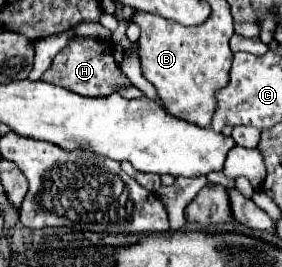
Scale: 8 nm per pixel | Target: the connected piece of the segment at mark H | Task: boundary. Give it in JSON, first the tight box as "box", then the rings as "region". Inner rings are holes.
{"box":[41,36,131,96],"region":[[[73,36],[69,44],[55,56],[53,64],[43,72],[41,76],[43,82],[55,84],[61,88],[67,88],[75,94],[81,96],[111,96],[123,86],[131,86],[129,78],[121,72],[113,58],[113,42],[109,40],[97,40],[97,38],[83,38],[83,36]]]}

